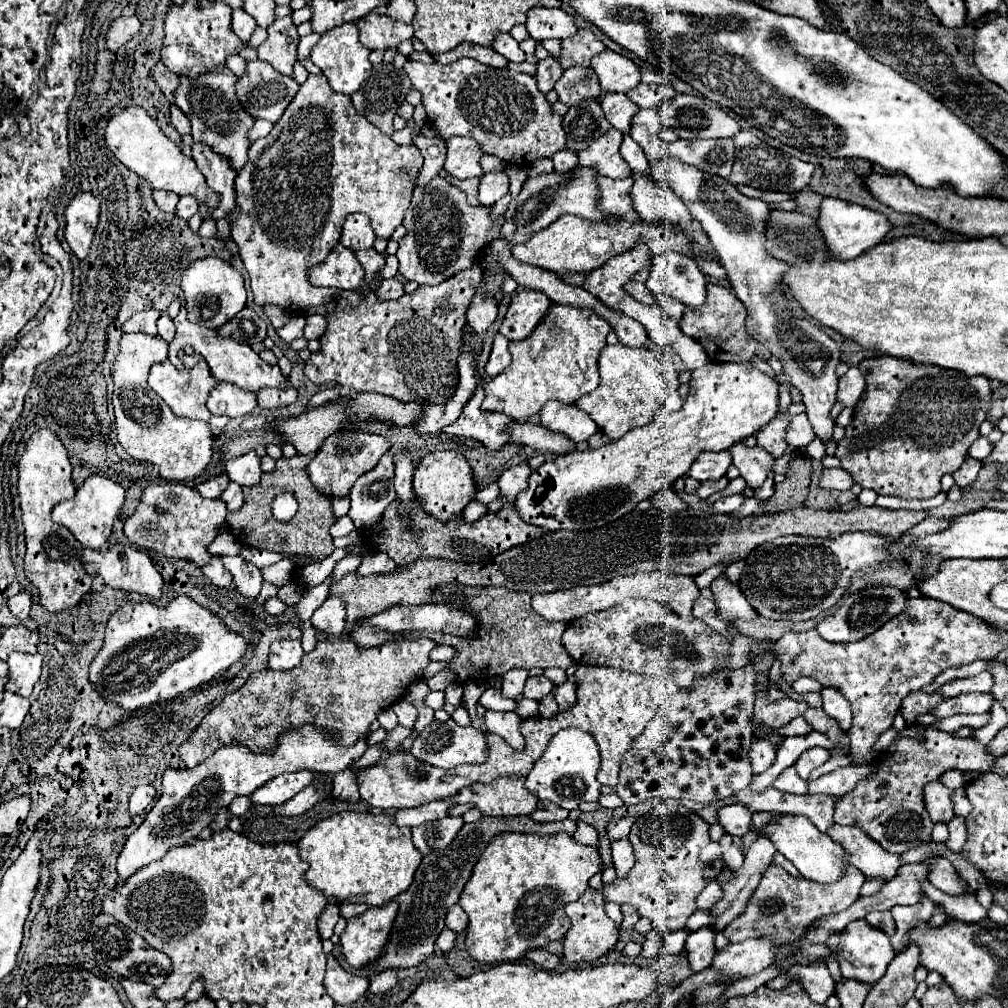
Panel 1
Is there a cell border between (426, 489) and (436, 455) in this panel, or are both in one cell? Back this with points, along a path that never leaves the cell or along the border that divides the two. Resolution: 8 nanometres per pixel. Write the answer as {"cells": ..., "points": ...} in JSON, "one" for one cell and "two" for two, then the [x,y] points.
{"cells":"one","points":[[443,462]]}

